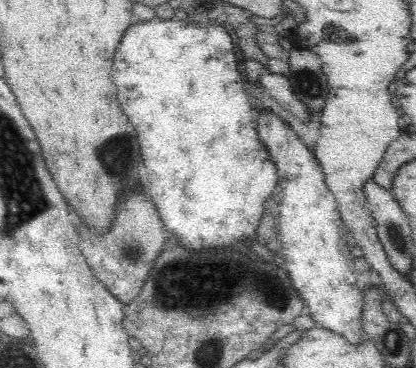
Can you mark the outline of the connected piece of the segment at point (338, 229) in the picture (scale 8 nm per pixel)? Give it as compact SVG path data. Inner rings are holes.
M263 109L259 115L259 141L277 168L278 182L272 202L279 209L278 235L283 265L312 320L319 327L341 335L347 343L357 345L365 337L361 327L363 291L357 286L351 248L343 239L347 230L337 213L335 196L324 182L324 173L315 155L300 137L270 111Z

